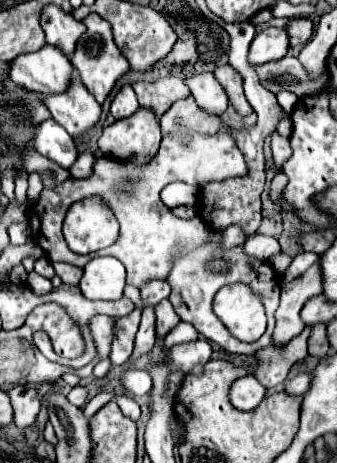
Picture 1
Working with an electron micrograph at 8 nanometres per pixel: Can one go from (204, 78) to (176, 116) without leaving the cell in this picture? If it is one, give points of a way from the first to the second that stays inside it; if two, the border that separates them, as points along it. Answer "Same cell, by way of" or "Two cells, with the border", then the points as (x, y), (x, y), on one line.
Two cells, with the border (190, 96), (194, 97), (197, 107), (202, 108), (203, 111), (206, 111), (208, 112), (208, 114), (211, 115), (221, 116)

